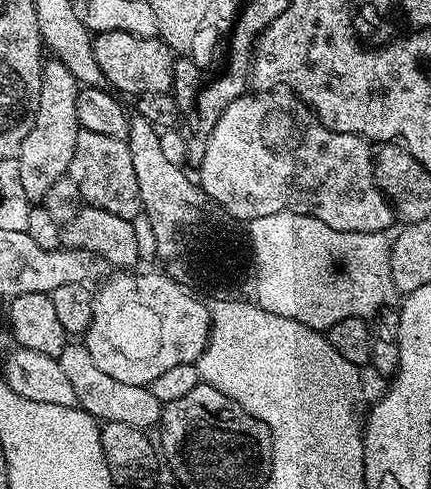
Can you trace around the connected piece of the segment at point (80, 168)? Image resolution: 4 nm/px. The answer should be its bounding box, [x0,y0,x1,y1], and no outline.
[69,130,142,221]

